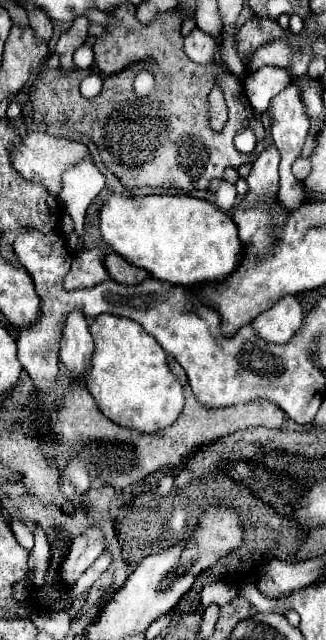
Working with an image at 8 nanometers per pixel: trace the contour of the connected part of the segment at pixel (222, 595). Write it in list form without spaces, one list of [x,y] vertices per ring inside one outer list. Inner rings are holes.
[[[223,581],[213,583],[213,586],[205,586],[201,590],[201,608],[209,606],[209,604],[217,604],[222,606],[234,599],[238,594],[238,587],[232,582],[225,584]]]

